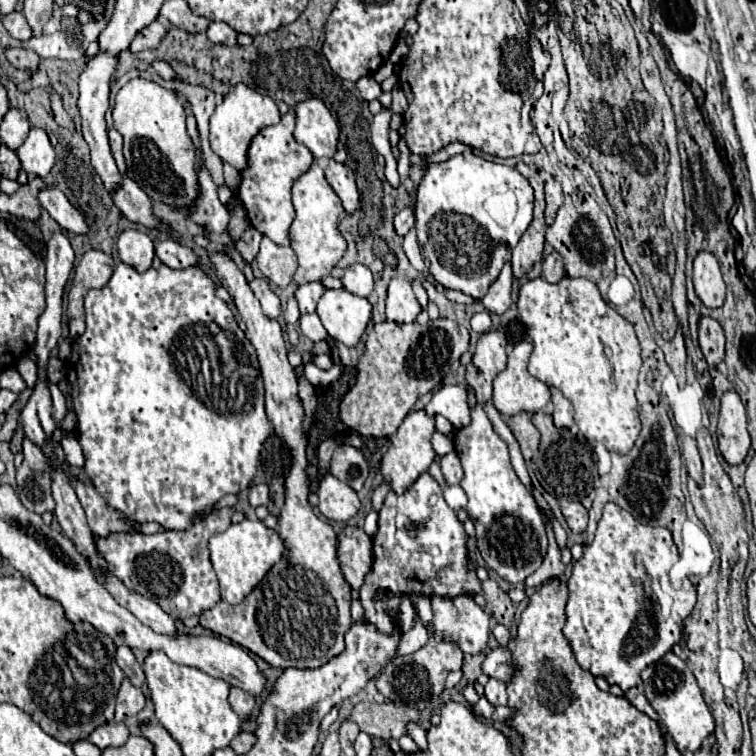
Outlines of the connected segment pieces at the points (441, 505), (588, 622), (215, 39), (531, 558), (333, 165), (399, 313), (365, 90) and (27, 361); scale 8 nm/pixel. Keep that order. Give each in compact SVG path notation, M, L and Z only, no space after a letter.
M422 473L402 495L388 493L386 501L380 509L378 519L378 531L372 539L372 567L370 573L364 579L364 585L360 587L360 603L364 607L364 619L366 623L374 625L378 633L392 635L398 631L394 617L388 611L376 611L376 599L378 595L394 597L394 595L442 595L448 599L456 599L460 595L484 595L482 581L476 577L476 571L468 567L468 549L466 549L468 535L464 531L464 525L458 521L456 513L446 505L442 487L428 475Z
M608 503L604 507L604 513L602 513L602 519L598 521L598 529L596 529L596 537L594 541L586 547L584 551L584 557L574 561L574 569L572 569L572 575L568 579L568 605L566 605L566 615L568 615L568 621L566 621L566 627L564 627L564 637L568 639L574 655L576 655L576 661L578 665L584 669L584 671L590 671L594 677L604 677L610 685L618 685L622 691L628 691L630 687L640 687L640 673L654 661L658 661L660 657L664 657L682 637L682 625L684 625L684 619L692 613L694 609L694 603L696 603L696 589L690 582L690 579L686 577L674 577L669 576L671 567L676 561L678 561L678 549L676 549L676 543L672 539L672 533L664 527L650 527L650 525L644 525L640 521L636 521L626 509L620 509L620 505L616 503Z
M210 23L208 31L206 31L206 37L212 41L212 43L218 43L218 45L236 45L236 37L238 33L228 25L228 23Z
M474 405L470 409L470 415L470 425L454 433L454 449L464 469L460 487L468 495L466 511L476 525L478 549L486 565L494 569L502 579L516 585L532 575L546 557L548 539L544 519L534 497L516 477L510 463L508 443L494 431L484 407Z
M330 159L324 173L334 193L340 197L344 211L352 215L356 209L360 209L360 193L358 193L358 185L354 179L354 171L346 167L344 163L336 163L334 159Z
M392 277L386 295L386 317L396 323L412 323L422 311L410 283L402 277Z
M362 77L360 81L356 81L356 85L358 85L360 95L362 95L366 101L374 101L374 99L378 99L380 93L382 93L380 85L378 85L372 77Z
M28 356L20 359L17 370L25 381L27 387L33 389L37 382L37 365Z

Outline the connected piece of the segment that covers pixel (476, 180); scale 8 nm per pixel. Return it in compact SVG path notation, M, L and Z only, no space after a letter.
M472 151L454 155L442 163L426 161L416 193L416 231L428 271L444 287L462 291L474 299L482 299L488 287L498 279L504 263L510 259L520 235L528 229L532 221L532 207L534 191L514 167L486 161Z

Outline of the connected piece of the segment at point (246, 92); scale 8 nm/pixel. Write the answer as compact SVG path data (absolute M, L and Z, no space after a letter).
M236 85L226 97L224 101L216 107L212 119L210 119L210 145L212 151L224 161L230 163L232 167L244 171L248 167L248 145L252 143L252 137L256 137L256 133L260 133L260 129L268 127L268 125L278 125L280 123L280 113L276 103L246 87L246 85Z

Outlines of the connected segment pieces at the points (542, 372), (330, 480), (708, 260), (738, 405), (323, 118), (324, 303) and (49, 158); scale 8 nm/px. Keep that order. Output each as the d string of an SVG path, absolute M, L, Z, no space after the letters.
M542 277L530 279L520 287L518 313L534 345L528 365L532 377L564 393L590 443L600 441L608 451L628 453L640 433L634 391L642 359L634 327L608 307L598 287L584 277L564 277L554 285Z
M330 473L320 479L320 487L316 495L318 495L320 513L332 521L348 521L360 509L356 491L346 483L338 481L336 477L332 477Z
M700 251L694 259L694 289L702 303L710 309L718 309L726 299L726 285L714 255Z
M736 391L722 395L718 419L718 449L728 465L744 463L750 449L750 433L746 429L746 409Z
M320 99L300 101L294 107L296 129L294 139L310 149L316 159L332 157L338 141L338 123Z
M328 289L316 309L328 335L346 347L354 347L370 321L372 305L344 289Z
M32 127L26 141L16 149L22 169L30 175L46 177L54 165L54 147L48 139L48 133L40 127Z

